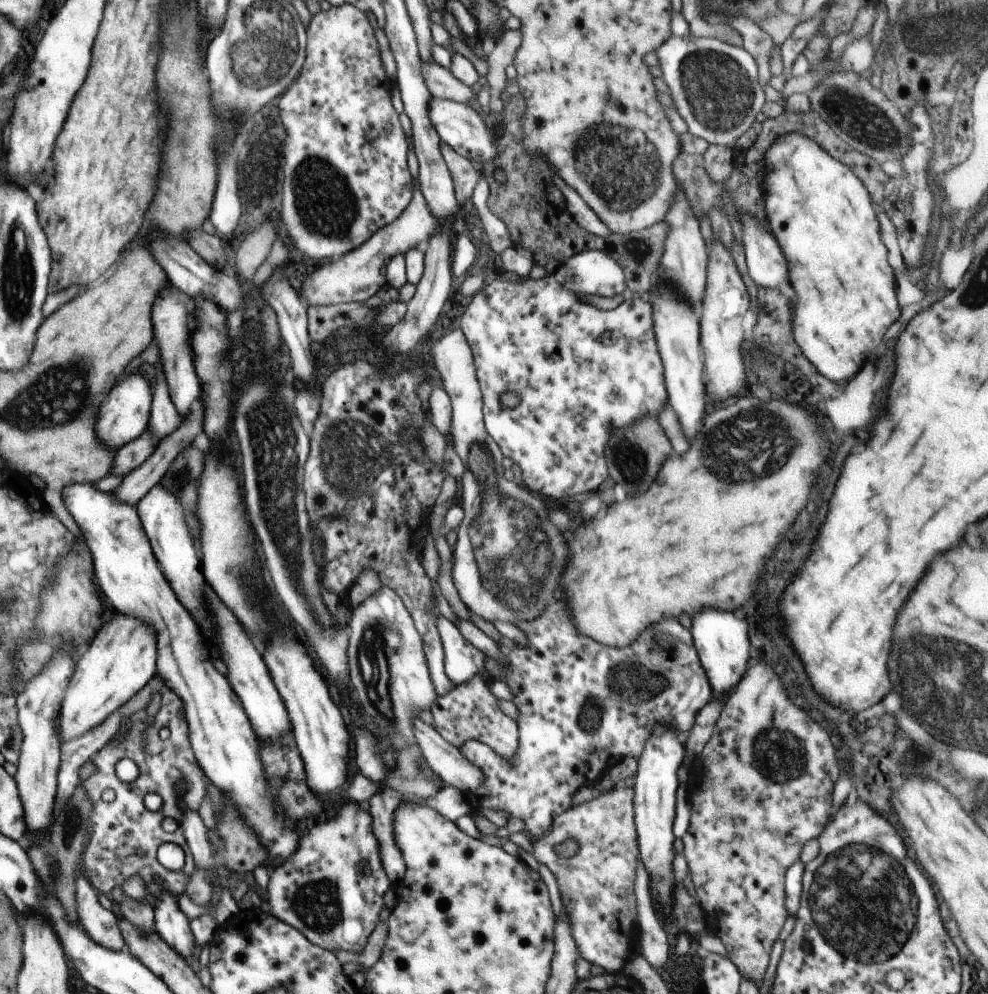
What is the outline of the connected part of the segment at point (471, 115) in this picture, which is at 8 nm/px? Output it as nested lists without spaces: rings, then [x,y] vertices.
[[[430,97],[429,100],[429,117],[441,138],[441,142],[449,144],[458,154],[471,160],[480,161],[482,164],[493,161],[497,155],[496,134],[494,129],[488,128],[484,120],[475,108],[468,106],[466,103],[457,103],[450,99],[440,99]]]

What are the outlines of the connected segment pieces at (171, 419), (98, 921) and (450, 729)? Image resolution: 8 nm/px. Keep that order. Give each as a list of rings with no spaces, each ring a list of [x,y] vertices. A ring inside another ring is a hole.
[[[156,364],[156,366],[159,370],[159,379],[153,386],[153,401],[147,428],[155,438],[155,442],[160,444],[167,436],[175,433],[181,427],[183,418],[170,398],[161,364]]]
[[[77,871],[77,911],[80,926],[96,944],[113,951],[124,951],[127,946],[118,926],[117,912],[104,909],[92,883]]]
[[[476,675],[466,684],[455,686],[448,694],[439,696],[430,710],[434,716],[434,728],[455,747],[460,748],[467,740],[474,739],[487,744],[497,755],[512,759],[519,749],[517,721],[502,713],[490,685],[489,679]]]

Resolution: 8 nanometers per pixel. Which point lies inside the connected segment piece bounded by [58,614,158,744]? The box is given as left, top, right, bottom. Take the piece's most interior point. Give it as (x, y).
(119, 662)

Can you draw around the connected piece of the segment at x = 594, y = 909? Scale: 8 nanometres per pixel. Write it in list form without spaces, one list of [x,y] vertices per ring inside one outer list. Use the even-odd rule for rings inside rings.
[[[613,786],[597,798],[593,797],[592,800],[573,806],[565,813],[558,815],[554,819],[552,828],[533,844],[533,855],[536,860],[539,864],[547,866],[556,878],[577,951],[590,964],[602,967],[606,972],[622,971],[626,963],[640,954],[638,926],[634,922],[638,916],[635,878],[636,867],[640,860],[638,833],[634,820],[634,795],[633,786]],[[568,838],[576,839],[580,844],[580,849],[576,856],[566,859],[556,854],[554,846]]]

